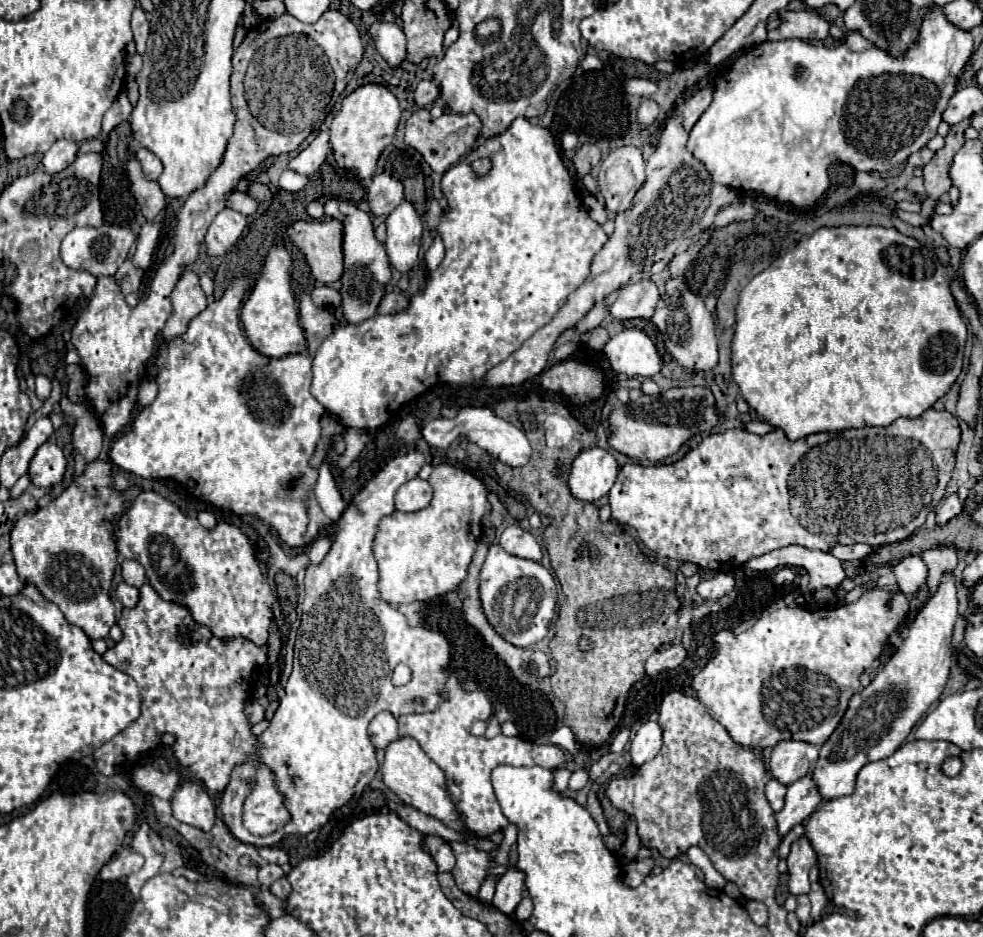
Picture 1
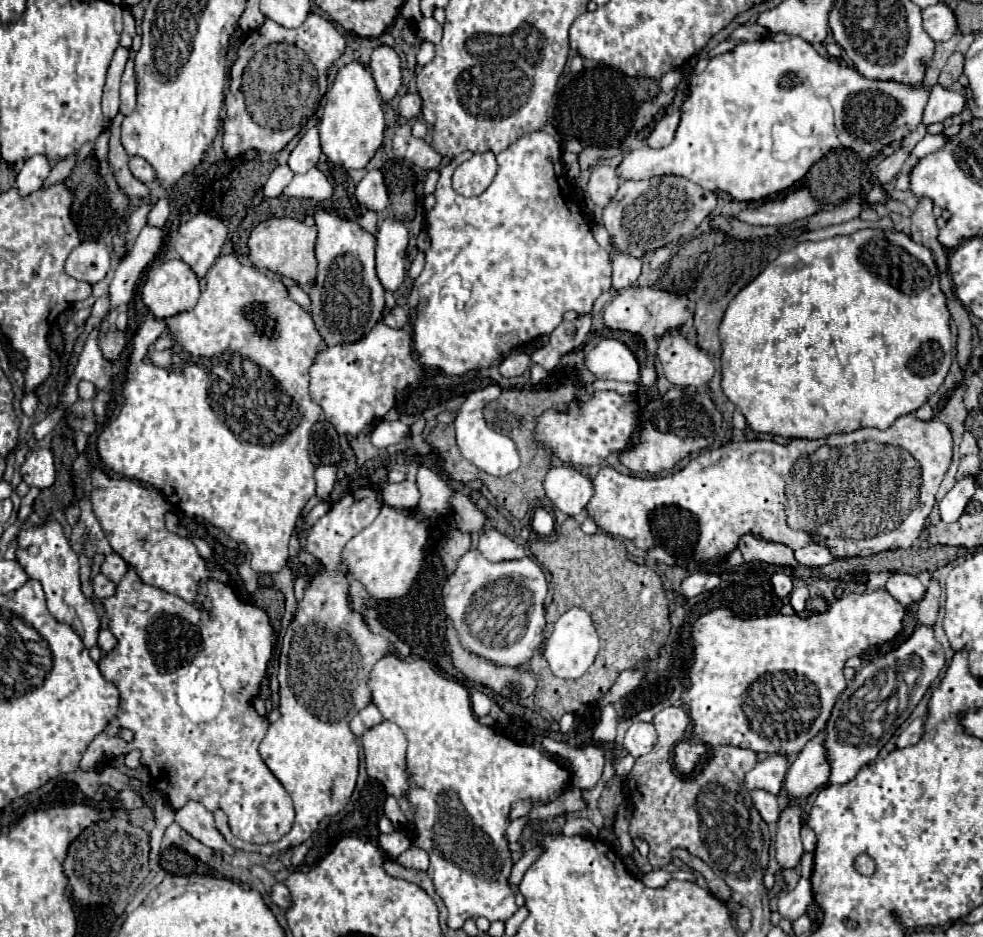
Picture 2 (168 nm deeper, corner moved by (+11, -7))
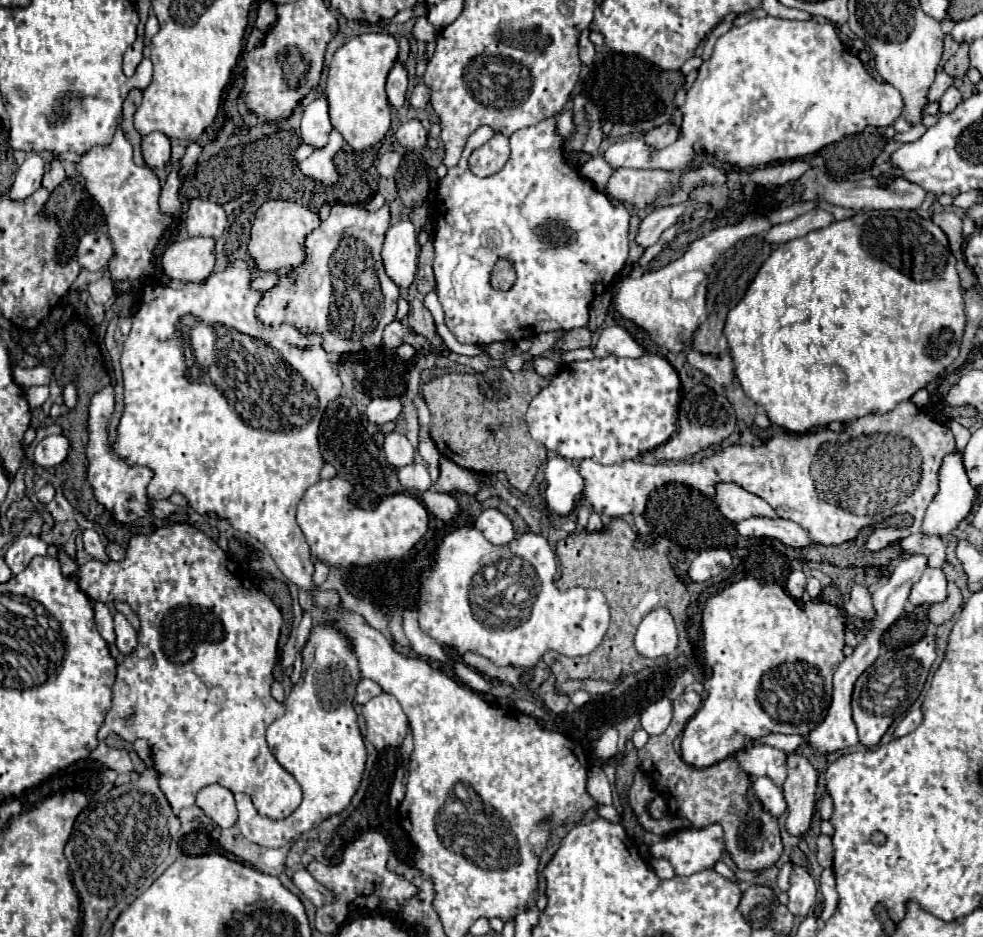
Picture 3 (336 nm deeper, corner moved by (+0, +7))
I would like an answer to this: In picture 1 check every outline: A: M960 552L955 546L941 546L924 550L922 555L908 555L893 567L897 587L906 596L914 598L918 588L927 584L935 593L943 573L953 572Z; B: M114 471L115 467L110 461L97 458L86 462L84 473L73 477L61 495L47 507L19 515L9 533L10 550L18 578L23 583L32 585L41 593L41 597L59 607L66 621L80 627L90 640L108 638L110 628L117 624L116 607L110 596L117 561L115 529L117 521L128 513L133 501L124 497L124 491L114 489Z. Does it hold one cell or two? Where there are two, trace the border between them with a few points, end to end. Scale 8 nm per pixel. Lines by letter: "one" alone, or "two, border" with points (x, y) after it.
A: two, border (921, 555), (927, 568), (927, 583)
B: one

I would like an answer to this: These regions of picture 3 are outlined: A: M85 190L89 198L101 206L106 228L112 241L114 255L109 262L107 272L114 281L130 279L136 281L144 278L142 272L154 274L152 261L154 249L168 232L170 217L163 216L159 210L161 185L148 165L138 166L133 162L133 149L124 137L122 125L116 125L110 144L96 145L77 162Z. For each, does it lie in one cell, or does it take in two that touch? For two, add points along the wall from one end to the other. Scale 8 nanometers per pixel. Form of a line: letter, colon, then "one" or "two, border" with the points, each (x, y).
A: one

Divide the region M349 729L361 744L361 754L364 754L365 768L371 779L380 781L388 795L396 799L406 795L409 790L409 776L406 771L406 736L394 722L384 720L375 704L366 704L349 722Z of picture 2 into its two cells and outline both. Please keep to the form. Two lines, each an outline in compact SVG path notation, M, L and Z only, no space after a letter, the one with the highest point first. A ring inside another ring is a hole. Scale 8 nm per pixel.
M366 704L365 708L362 708L357 712L357 715L349 722L349 729L353 732L357 740L363 737L363 733L373 725L379 724L383 721L383 715L379 712L379 709L375 704Z
M383 719L381 723L373 725L363 733L359 744L361 744L361 754L365 756L367 774L371 779L380 781L388 795L393 795L396 799L405 796L409 790L409 776L405 765L408 742L403 730L394 722Z

